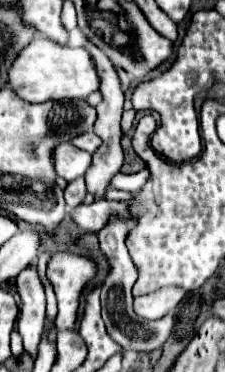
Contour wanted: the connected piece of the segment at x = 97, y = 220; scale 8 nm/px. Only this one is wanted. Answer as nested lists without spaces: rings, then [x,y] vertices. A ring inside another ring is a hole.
[[[99,200],[93,204],[79,204],[77,208],[69,210],[71,220],[81,228],[81,230],[91,230],[91,232],[99,232],[101,226],[109,220],[109,216],[123,216],[129,218],[129,210],[127,210],[127,202],[107,202],[107,200]]]

